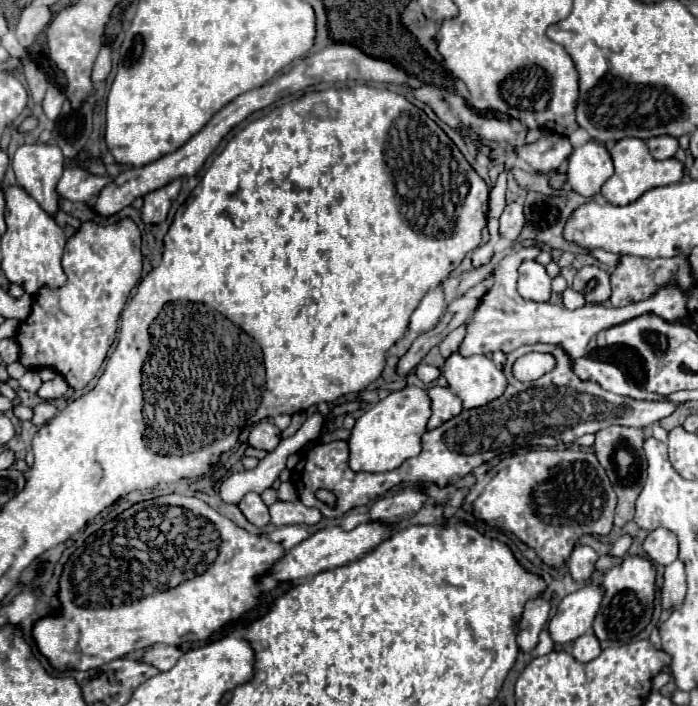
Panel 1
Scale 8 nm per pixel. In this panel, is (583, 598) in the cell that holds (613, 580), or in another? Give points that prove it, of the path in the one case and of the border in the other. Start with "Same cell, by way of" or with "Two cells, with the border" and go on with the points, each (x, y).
Two cells, with the border (592, 631), (594, 617), (599, 611), (600, 603), (605, 593), (598, 583)

